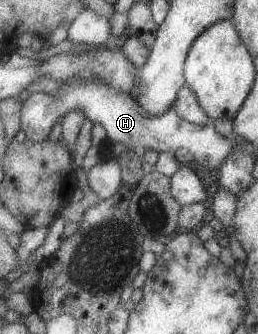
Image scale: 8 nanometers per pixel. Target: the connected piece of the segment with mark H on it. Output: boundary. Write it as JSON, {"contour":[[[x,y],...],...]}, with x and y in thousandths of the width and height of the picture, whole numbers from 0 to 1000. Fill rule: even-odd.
{"contour":[[[252,243],[229,275],[205,290],[178,278],[120,278],[81,311],[74,386],[97,413],[128,428],[182,416],[186,398],[209,368],[264,332],[310,326],[326,347],[357,368],[388,368],[407,386],[411,407],[442,434],[457,431],[484,446],[523,452],[593,446],[609,458],[628,452],[725,449],[744,482],[775,497],[845,509],[880,467],[919,437],[919,416],[860,407],[814,368],[764,374],[690,347],[682,332],[643,329],[636,338],[589,347],[562,338],[550,320],[504,284],[446,272],[391,243]],[[287,326],[287,329],[283,329]]]}

